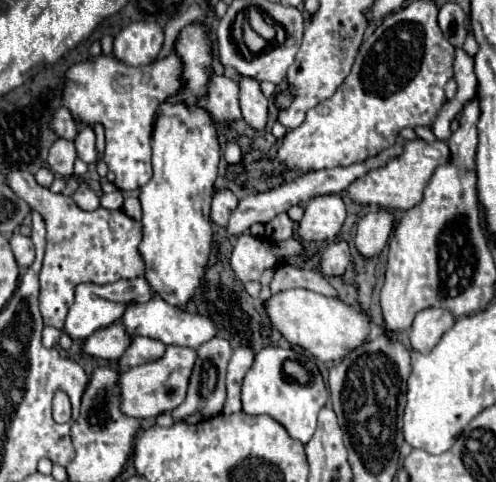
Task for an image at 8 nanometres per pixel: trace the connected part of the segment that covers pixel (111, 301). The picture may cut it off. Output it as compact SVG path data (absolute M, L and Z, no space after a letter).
M136 277L132 281L120 281L120 283L112 283L112 285L96 285L96 283L80 283L76 287L76 297L74 303L68 311L66 323L64 323L64 331L72 337L72 339L86 339L90 337L96 329L108 327L114 321L118 321L122 317L122 311L126 309L128 303L136 301L136 303L146 303L146 299L152 297L150 285L146 283L144 277Z

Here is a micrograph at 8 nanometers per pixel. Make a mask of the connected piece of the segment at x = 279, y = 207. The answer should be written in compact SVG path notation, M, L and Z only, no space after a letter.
M396 141L392 147L380 151L380 153L374 155L374 157L368 157L368 159L364 159L364 161L360 161L360 163L352 163L352 165L348 165L348 167L308 171L308 173L296 177L294 181L284 183L282 187L278 187L278 189L274 189L274 191L268 191L268 193L262 193L262 195L248 195L248 197L244 197L244 199L240 201L238 209L232 213L230 223L228 223L226 229L228 229L228 233L232 233L232 235L240 235L240 233L248 231L250 225L254 225L254 223L268 223L268 221L274 219L278 213L286 211L290 205L302 205L302 203L306 203L308 199L312 199L312 197L316 197L316 195L328 195L328 193L336 193L336 195L338 195L338 193L346 191L346 189L350 187L350 183L354 183L356 179L364 177L364 175L370 173L372 169L384 167L388 161L400 157L402 153L404 153L404 143L402 143L402 141Z

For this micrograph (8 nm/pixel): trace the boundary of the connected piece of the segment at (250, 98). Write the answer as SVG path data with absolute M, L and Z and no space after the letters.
M240 79L240 109L244 121L254 131L264 131L268 123L268 101L260 91L260 83L256 79Z

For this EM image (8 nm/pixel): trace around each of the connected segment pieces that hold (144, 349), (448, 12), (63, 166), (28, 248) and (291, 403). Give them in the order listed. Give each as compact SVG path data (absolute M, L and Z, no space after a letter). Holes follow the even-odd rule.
M136 335L130 341L124 355L118 359L118 367L126 369L126 367L136 367L136 365L150 363L154 359L160 359L162 351L166 351L164 343L158 343L156 339L146 339L146 337Z
M446 3L444 7L440 7L438 25L440 25L444 37L454 47L464 45L464 39L468 35L468 17L466 17L466 13L462 11L462 7L458 3Z
M58 139L58 141L54 143L54 147L50 149L48 165L50 165L50 169L52 169L54 173L62 175L64 179L70 179L70 177L72 177L74 159L76 159L74 143L72 143L72 141L66 141L66 139Z
M20 233L12 235L10 239L10 247L12 247L12 253L16 257L16 263L20 269L26 269L30 267L30 263L34 261L34 245L30 241L30 237L24 237Z
M264 347L260 353L256 353L254 365L248 369L244 383L242 383L242 407L250 415L270 415L276 419L284 429L290 433L290 437L308 443L316 429L316 415L326 405L328 391L322 381L322 375L316 367L316 363L302 353L296 353L294 349L282 349L282 347ZM284 361L296 361L300 363L306 373L308 381L298 383L294 377L284 373Z

